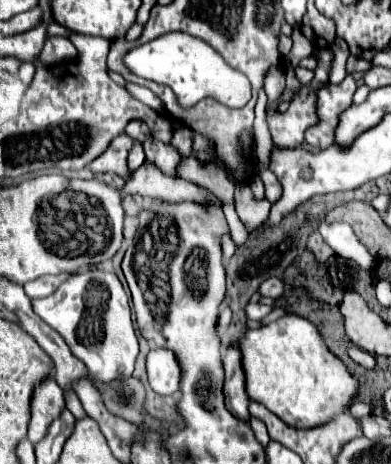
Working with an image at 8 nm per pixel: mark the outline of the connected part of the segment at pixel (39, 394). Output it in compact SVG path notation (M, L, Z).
M49 375L35 387L35 397L31 399L31 421L29 421L29 441L37 443L47 433L49 423L65 409L63 391L57 381Z

